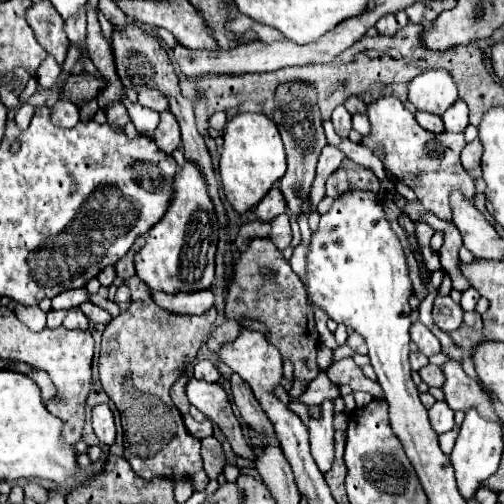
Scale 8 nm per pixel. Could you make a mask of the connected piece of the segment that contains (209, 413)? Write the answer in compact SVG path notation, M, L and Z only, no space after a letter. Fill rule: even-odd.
M191 378L187 384L187 398L199 412L203 412L213 424L217 424L221 428L221 432L225 434L227 442L231 444L231 448L237 456L255 460L253 448L247 446L241 426L231 410L229 396L221 384L209 384L205 380Z

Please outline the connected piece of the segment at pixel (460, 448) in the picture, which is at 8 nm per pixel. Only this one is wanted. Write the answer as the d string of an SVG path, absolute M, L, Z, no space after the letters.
M469 408L465 412L465 420L461 424L455 448L451 452L451 464L455 468L457 486L459 486L459 492L463 498L467 498L467 500L473 498L479 484L497 472L501 452L503 452L503 426L501 426L501 422L481 416L477 412L477 408Z

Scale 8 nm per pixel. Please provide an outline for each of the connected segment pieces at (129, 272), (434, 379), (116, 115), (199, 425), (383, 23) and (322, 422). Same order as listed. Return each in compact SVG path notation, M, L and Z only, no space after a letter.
M129 250L127 252L127 256L123 256L117 264L115 264L115 270L117 270L117 276L121 278L121 280L129 280L131 276L135 276L135 268L133 268L133 258L135 258L135 254Z
M427 364L425 368L421 368L421 370L419 370L419 374L421 374L421 378L425 380L425 384L427 384L427 386L437 386L437 388L441 388L441 386L443 386L443 372L441 372L441 368L439 368L439 366Z
M111 102L103 108L105 116L107 116L107 122L113 126L113 128L123 128L127 122L129 122L129 114L125 110L125 106L121 102Z
M190 414L185 415L183 420L189 434L195 436L195 438L198 438L199 440L213 434L213 426L211 426L209 420L205 420L205 422L196 422Z
M383 16L383 20L379 20L375 24L375 28L383 36L393 36L397 32L397 20L395 20L395 16Z
M325 400L321 404L321 416L309 418L309 442L311 456L319 470L325 474L333 464L333 400Z

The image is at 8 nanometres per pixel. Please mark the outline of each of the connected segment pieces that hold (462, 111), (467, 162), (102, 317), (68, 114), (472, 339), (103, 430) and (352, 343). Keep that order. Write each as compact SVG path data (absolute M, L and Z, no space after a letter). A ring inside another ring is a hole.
M457 100L443 116L445 122L445 130L447 132L463 132L469 124L467 120L467 104L463 104L463 100Z
M477 138L473 142L469 142L463 148L463 152L461 152L463 168L469 172L471 178L479 178L481 176L481 154L483 154L483 146L479 144Z
M91 302L81 304L81 312L83 312L89 320L93 320L93 322L101 322L101 324L109 324L109 322L111 322L111 314L109 314L107 310L91 304Z
M59 100L51 108L51 112L53 112L55 124L59 124L61 128L71 128L71 126L75 126L79 122L79 108L69 100Z
M476 311L464 312L463 322L455 332L451 332L451 340L465 352L465 354L473 354L473 350L477 348L479 340L483 340L483 334L481 334L481 316Z
M107 404L93 406L93 430L101 444L111 446L115 442L115 424L113 424L113 412Z
M351 334L351 336L347 338L347 344L349 344L349 348L351 348L353 352L357 352L357 354L367 354L367 344L365 344L365 338L363 338L363 336Z

